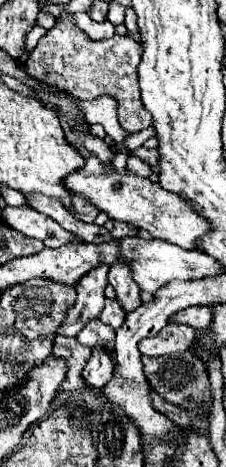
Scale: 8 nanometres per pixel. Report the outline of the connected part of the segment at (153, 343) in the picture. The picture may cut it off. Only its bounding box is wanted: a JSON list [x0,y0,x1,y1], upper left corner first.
[139,323,195,357]

